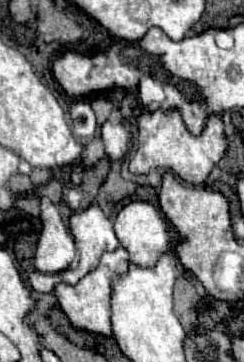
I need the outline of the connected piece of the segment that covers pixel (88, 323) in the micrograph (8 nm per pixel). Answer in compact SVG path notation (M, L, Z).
M119 246L113 252L105 252L101 256L101 264L93 272L83 276L75 286L67 286L63 282L55 286L55 296L59 300L61 310L67 314L67 318L77 330L87 330L107 338L111 336L111 280L119 274L125 274L129 270L129 264L131 262L127 250Z

